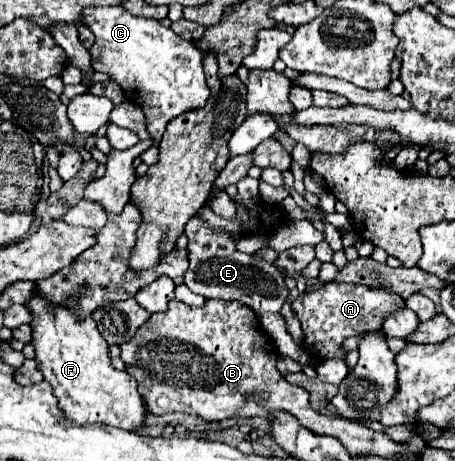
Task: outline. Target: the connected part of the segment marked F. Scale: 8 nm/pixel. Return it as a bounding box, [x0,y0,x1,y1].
[25,290,145,432]

